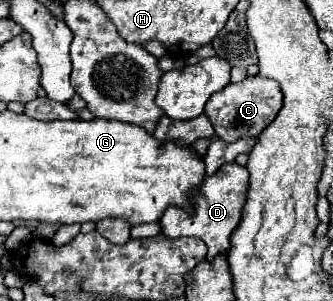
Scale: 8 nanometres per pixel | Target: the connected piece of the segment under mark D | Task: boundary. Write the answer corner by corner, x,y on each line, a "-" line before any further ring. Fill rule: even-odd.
231,162
223,164
215,174
207,176
201,188
195,192
195,214
187,214
177,206
169,208
161,218
161,234
165,238
179,238
179,236
195,236
207,244
207,260
213,260
217,254
225,254
231,246
231,234
241,222
241,210
247,200
247,186
249,186
249,172

